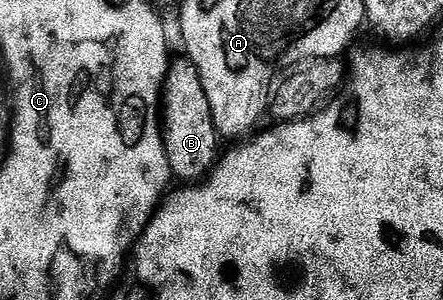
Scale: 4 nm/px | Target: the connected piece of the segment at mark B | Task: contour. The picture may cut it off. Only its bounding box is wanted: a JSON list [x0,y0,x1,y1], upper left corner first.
[160,57,220,185]

